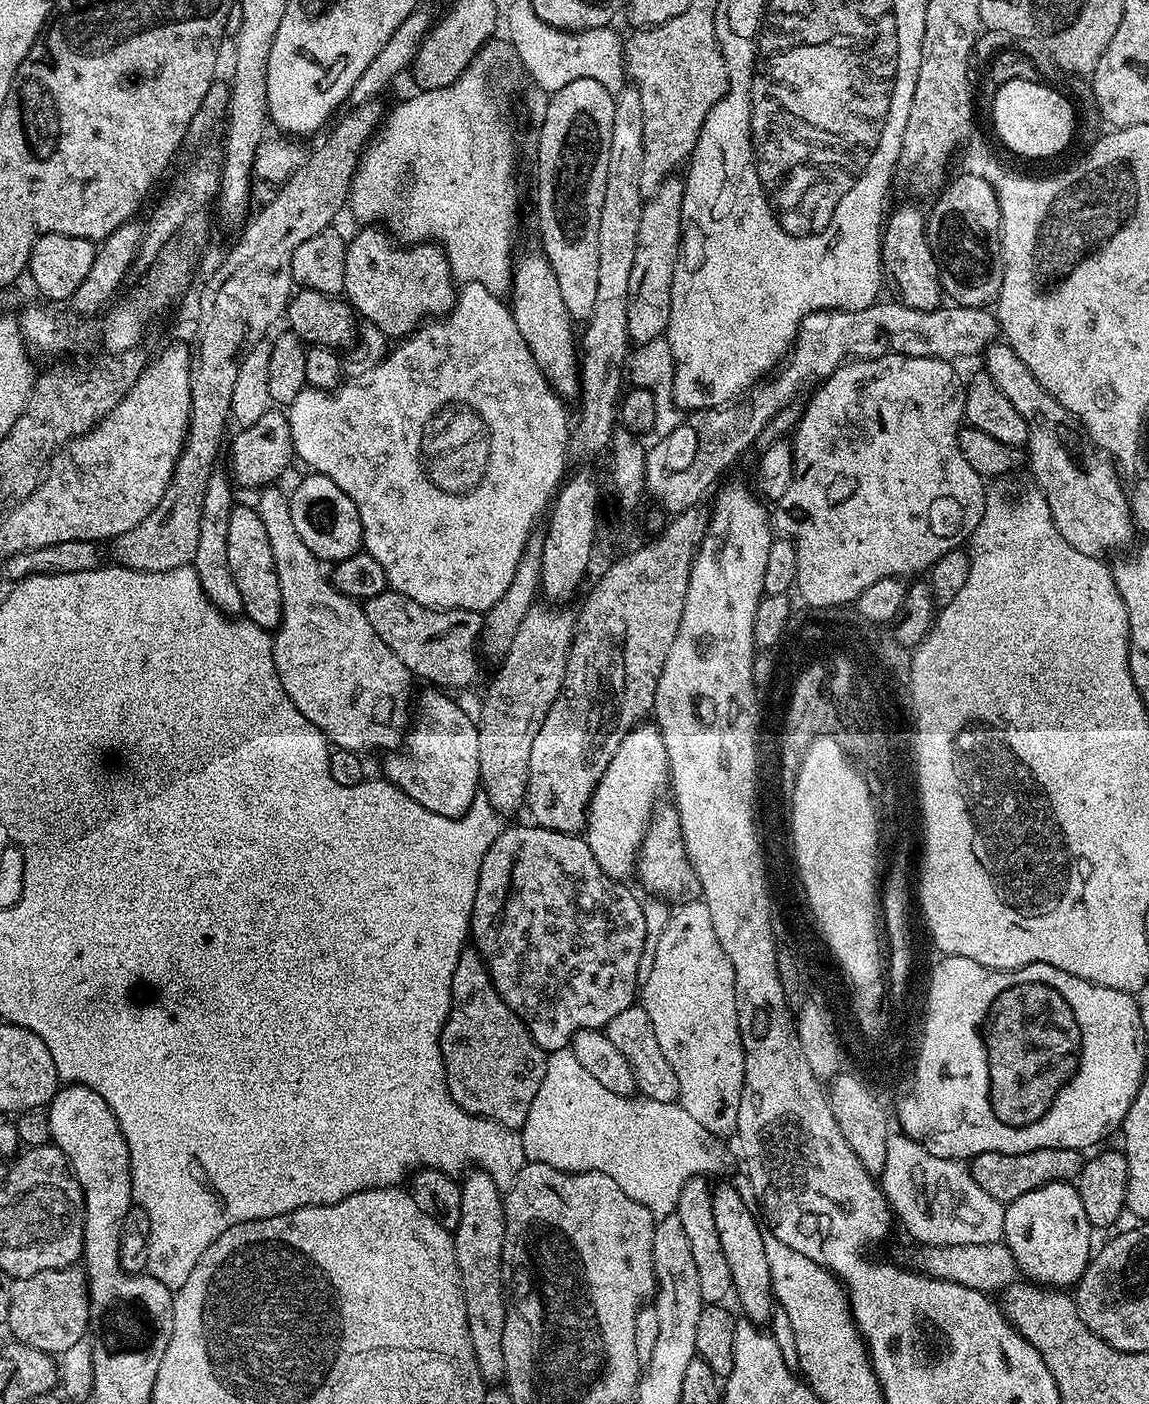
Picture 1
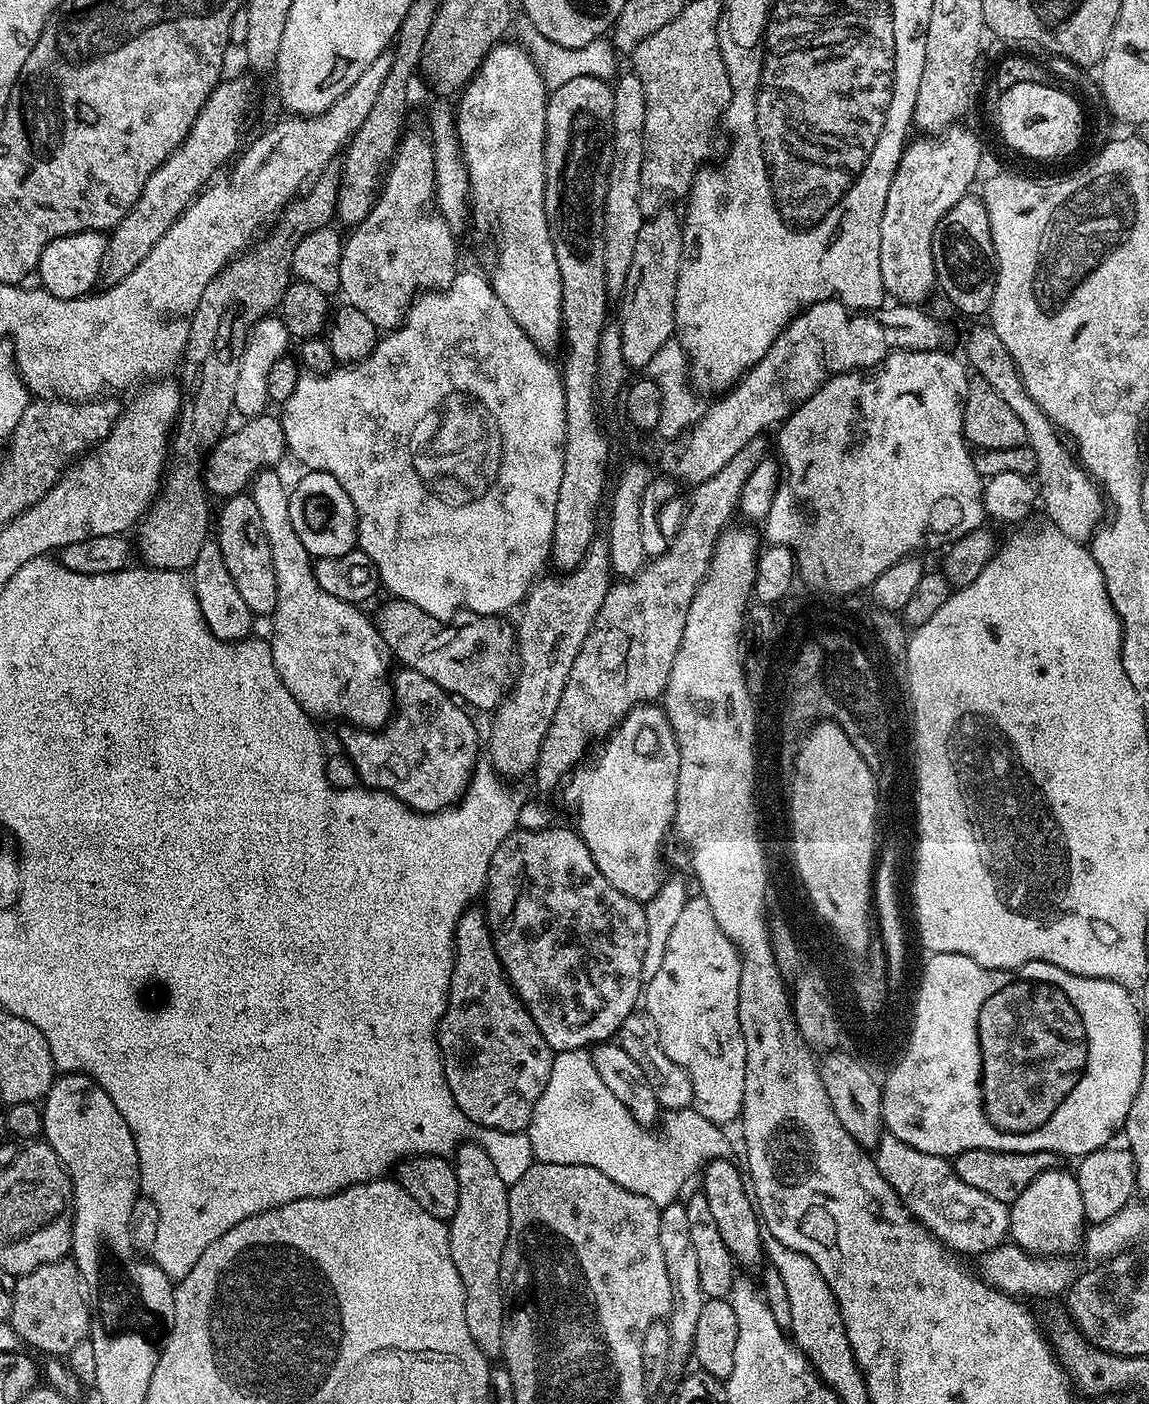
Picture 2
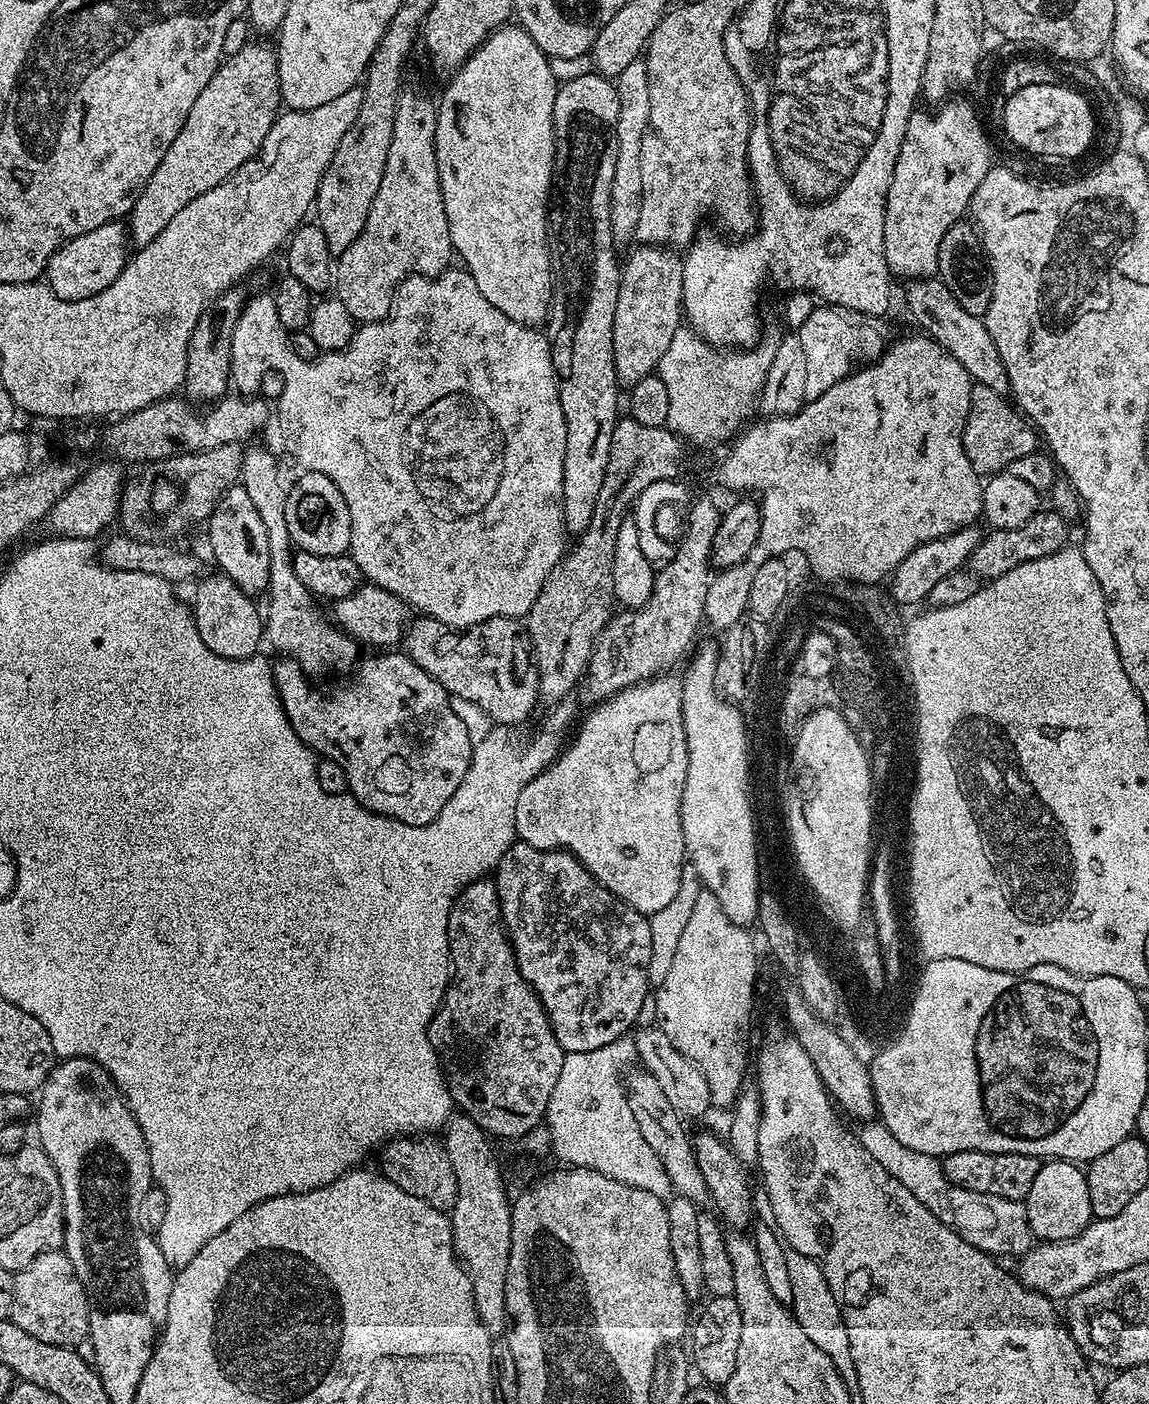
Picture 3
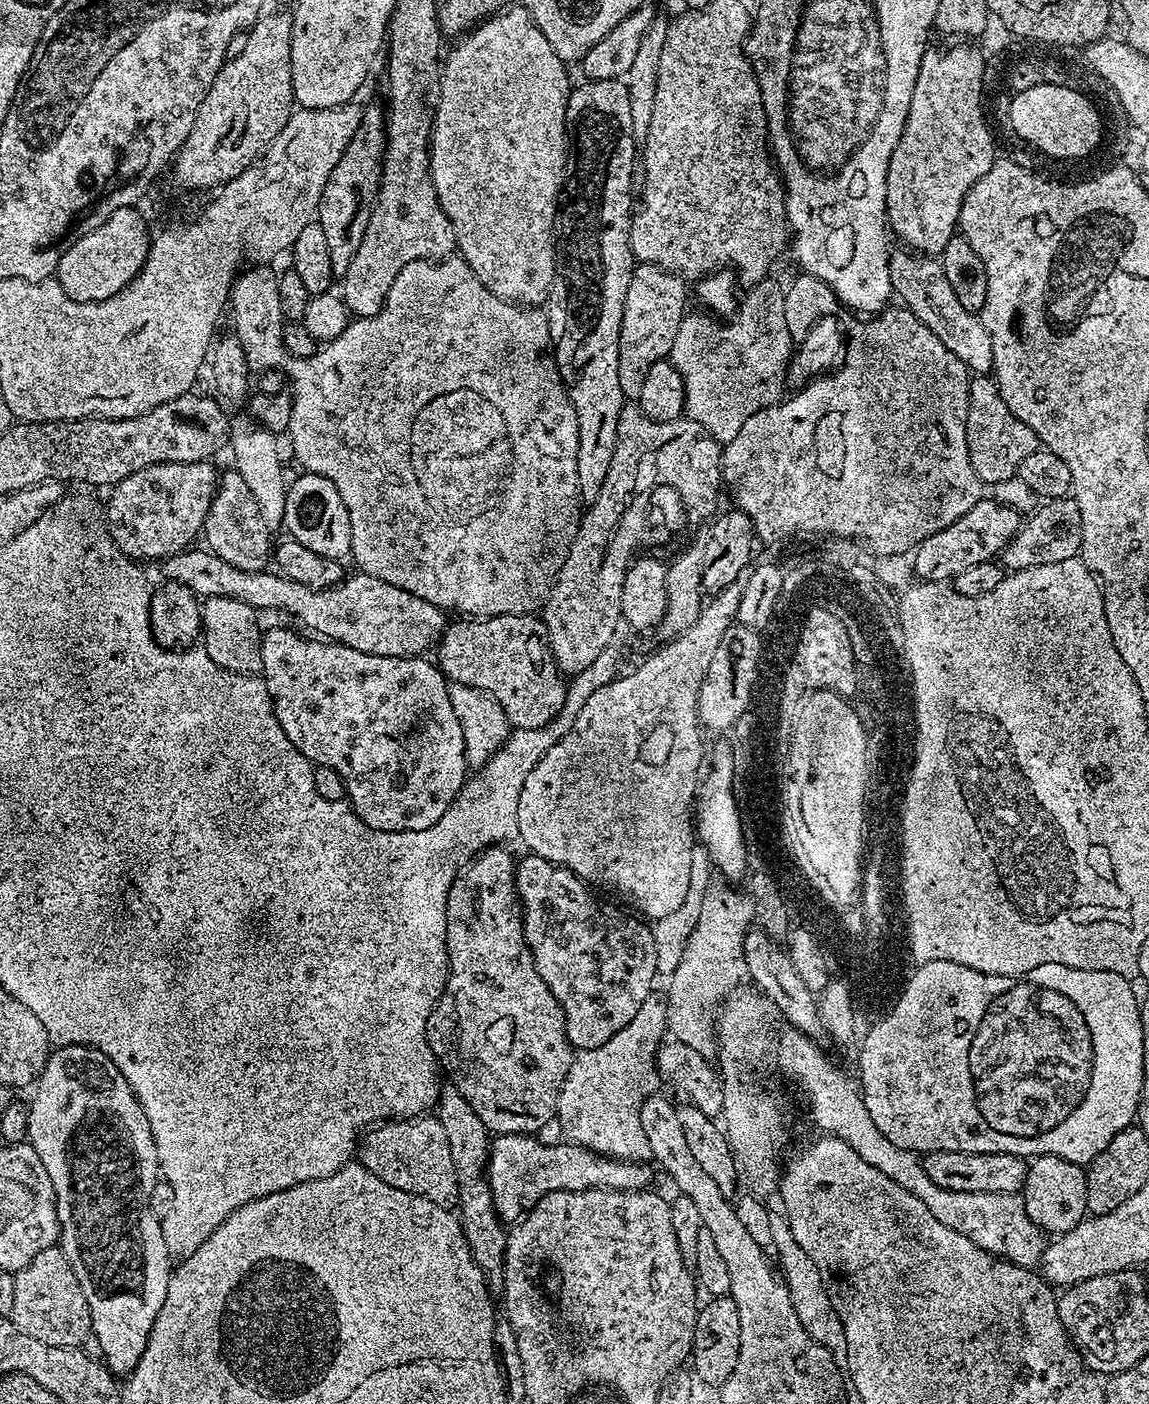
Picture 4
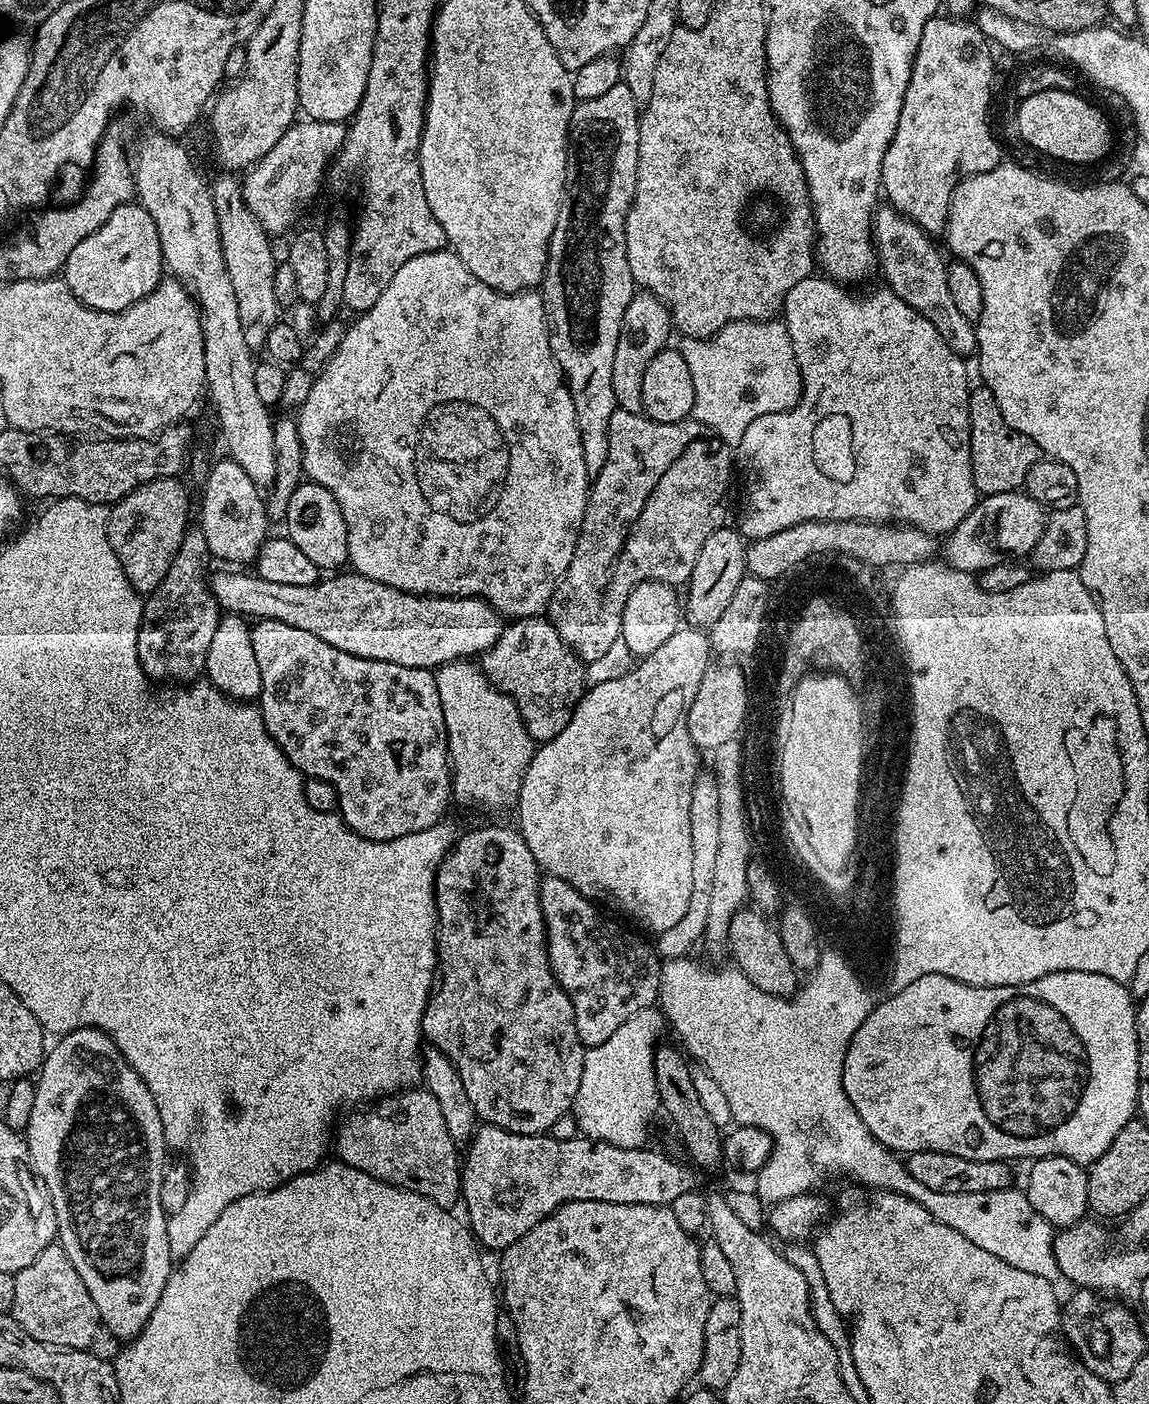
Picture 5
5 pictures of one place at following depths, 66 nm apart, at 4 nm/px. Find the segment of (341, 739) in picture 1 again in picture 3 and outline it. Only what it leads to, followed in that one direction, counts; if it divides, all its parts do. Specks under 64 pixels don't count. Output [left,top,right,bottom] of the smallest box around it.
[239,448,357,678]

